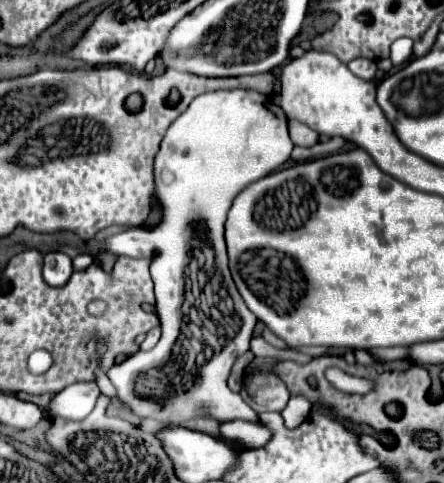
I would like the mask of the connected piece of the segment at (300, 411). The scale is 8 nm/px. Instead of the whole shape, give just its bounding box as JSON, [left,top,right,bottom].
[282,395,312,429]

